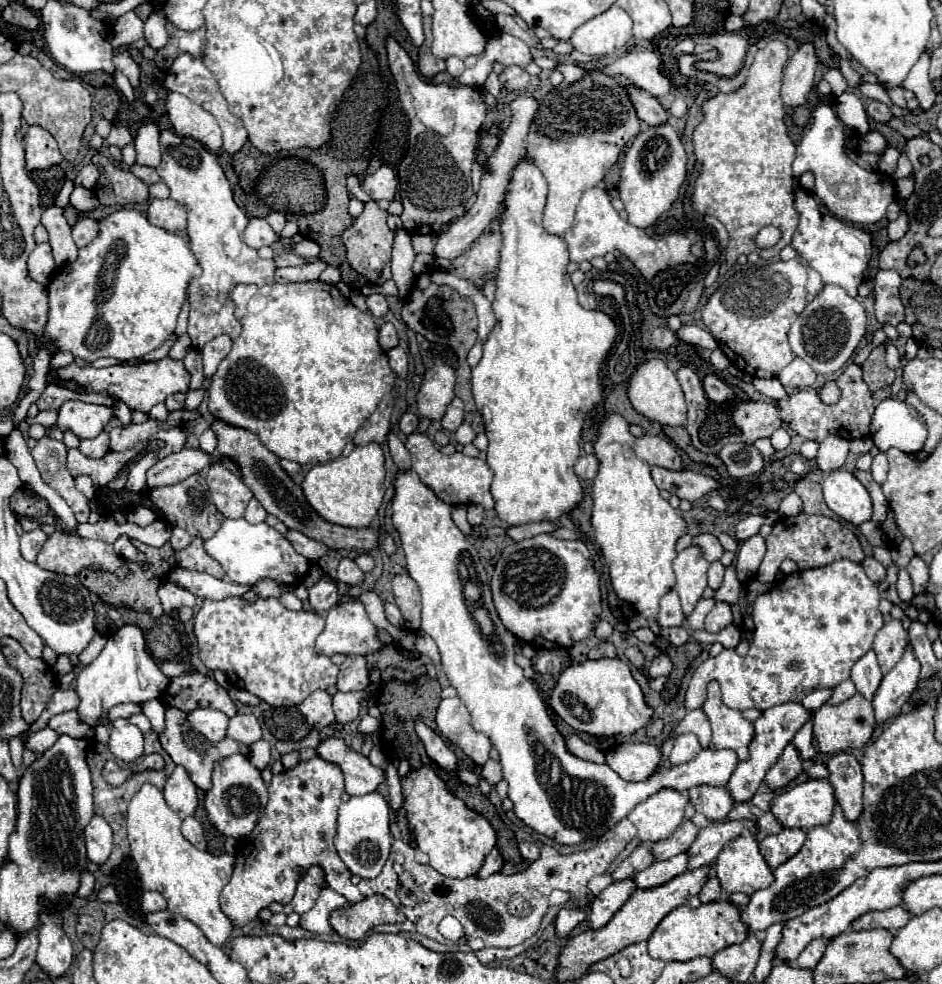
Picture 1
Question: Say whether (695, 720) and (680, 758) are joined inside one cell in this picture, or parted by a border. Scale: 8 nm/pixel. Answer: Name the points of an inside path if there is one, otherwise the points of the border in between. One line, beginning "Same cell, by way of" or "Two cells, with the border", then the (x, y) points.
Two cells, with the border (672, 765), (669, 762), (669, 756), (671, 756), (675, 740), (679, 736), (689, 733), (695, 734), (699, 739), (702, 749)

